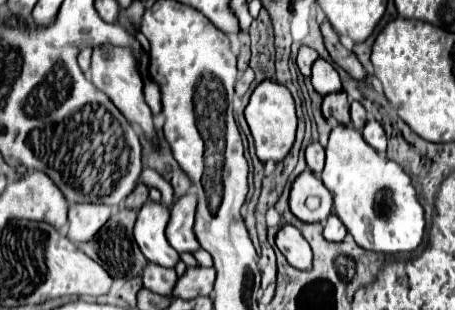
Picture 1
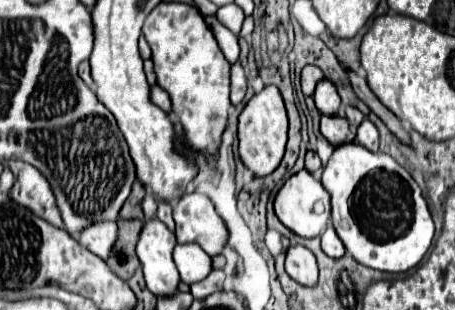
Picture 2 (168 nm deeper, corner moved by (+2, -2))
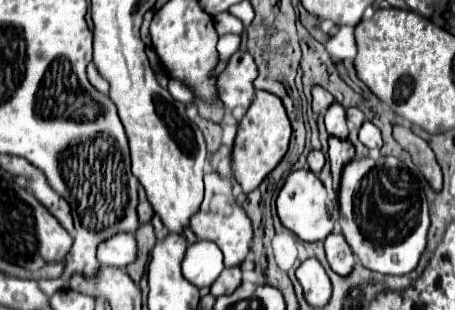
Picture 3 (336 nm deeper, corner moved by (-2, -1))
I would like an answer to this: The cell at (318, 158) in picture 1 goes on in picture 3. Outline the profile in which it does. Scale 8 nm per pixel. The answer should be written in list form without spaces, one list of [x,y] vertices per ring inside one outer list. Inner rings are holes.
[[[311,151],[311,153],[307,155],[307,163],[309,163],[309,169],[311,169],[315,175],[319,175],[319,171],[321,171],[323,165],[325,165],[325,157],[323,157],[321,151]]]

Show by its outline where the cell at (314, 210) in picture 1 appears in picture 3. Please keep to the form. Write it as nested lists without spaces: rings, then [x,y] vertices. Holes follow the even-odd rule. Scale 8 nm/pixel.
[[[307,167],[299,169],[299,171],[293,171],[285,179],[285,185],[281,187],[279,197],[277,197],[277,215],[279,215],[281,223],[289,231],[293,231],[299,239],[303,239],[303,241],[323,241],[333,231],[333,225],[335,225],[335,219],[337,219],[335,213],[337,211],[335,211],[333,197],[329,197],[321,179],[315,173],[311,173]]]

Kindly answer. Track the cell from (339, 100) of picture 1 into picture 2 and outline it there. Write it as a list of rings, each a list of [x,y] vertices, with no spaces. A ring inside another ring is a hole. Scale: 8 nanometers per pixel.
[[[321,116],[321,134],[333,146],[339,146],[339,144],[349,142],[353,138],[347,120],[341,118],[341,116]]]

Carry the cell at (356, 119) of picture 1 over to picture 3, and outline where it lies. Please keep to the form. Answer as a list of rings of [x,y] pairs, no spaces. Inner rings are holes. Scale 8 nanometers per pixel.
[[[349,107],[345,113],[347,113],[347,123],[349,123],[349,127],[351,127],[351,133],[355,133],[355,131],[363,125],[365,115],[363,115],[363,111],[357,109],[357,107]]]

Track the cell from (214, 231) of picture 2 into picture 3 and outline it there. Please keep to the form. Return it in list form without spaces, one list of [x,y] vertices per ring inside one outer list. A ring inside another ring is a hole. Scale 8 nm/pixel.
[[[217,171],[205,175],[205,199],[197,215],[191,217],[191,229],[199,239],[209,239],[217,243],[217,247],[225,255],[225,267],[241,265],[249,253],[249,243],[253,239],[253,225],[249,215],[241,205],[237,205],[233,197],[233,185],[229,179],[221,177]]]

